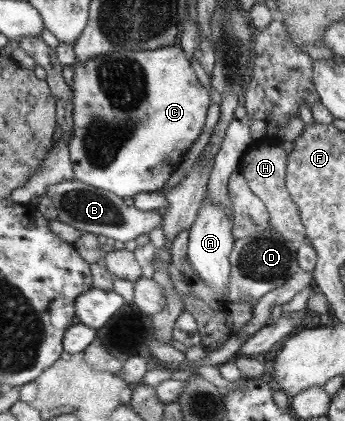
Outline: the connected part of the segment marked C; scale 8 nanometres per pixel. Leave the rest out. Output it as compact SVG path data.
M161 47L156 50L110 52L94 56L86 62L74 62L72 78L73 134L67 142L69 158L76 180L106 189L124 198L138 192L163 191L164 182L180 166L192 142L202 132L210 96L198 82L190 60L180 48Z

